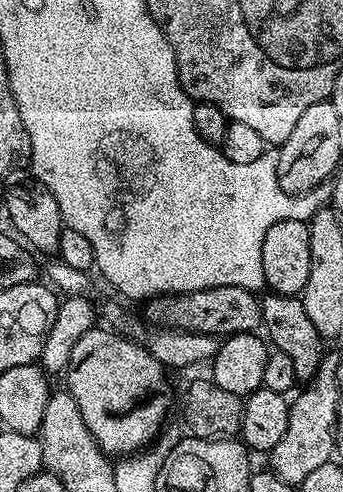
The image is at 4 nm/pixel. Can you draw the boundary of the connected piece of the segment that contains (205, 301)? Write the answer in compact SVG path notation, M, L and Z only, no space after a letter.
M221 285L201 289L184 295L164 295L146 304L148 320L163 323L164 328L173 331L191 331L193 334L240 335L255 333L260 330L263 322L261 299L252 288L237 285Z

